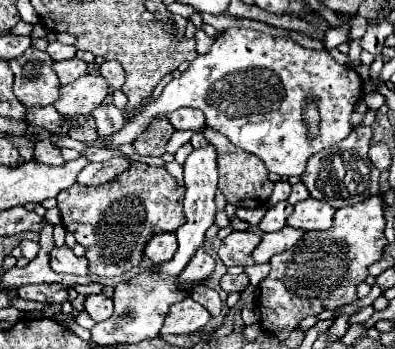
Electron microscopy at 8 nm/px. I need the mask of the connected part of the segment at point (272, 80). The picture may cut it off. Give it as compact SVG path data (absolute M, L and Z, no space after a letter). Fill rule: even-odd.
M227 28L225 32L221 32L217 36L217 40L213 42L213 46L207 54L197 56L179 78L173 78L163 88L161 96L155 102L147 100L143 110L137 112L135 118L129 120L125 124L125 128L121 132L113 134L109 140L115 144L133 142L135 138L139 138L139 134L143 134L143 130L151 124L153 118L169 114L177 108L189 106L189 108L203 110L203 114L207 118L207 126L225 134L235 146L243 148L245 152L259 156L269 172L275 172L285 178L301 176L305 172L307 160L313 154L339 144L341 140L347 138L347 134L351 134L351 130L353 130L351 114L353 114L353 106L359 98L361 98L359 74L353 68L335 62L329 52L303 48L287 38L275 38L275 36L261 34L261 32L249 30L249 28ZM303 94L305 94L305 102L313 100L317 106L317 112L319 112L319 134L317 136L311 136L307 132L305 118L303 118Z

